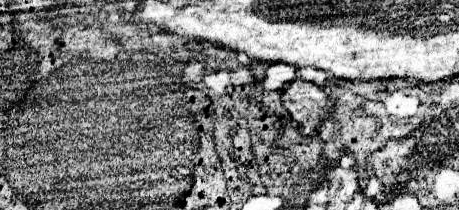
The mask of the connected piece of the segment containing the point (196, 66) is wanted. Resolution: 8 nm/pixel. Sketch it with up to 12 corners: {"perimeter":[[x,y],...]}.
{"perimeter":[[189,61],[182,75],[184,83],[198,83],[205,74],[205,64]]}

